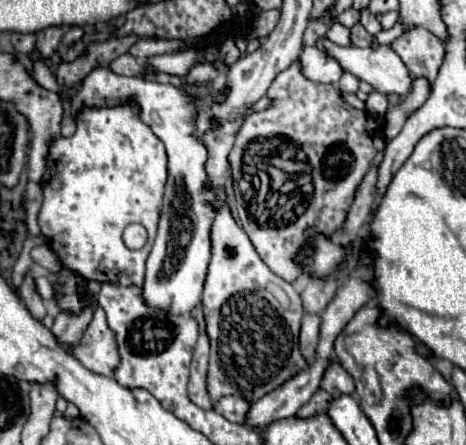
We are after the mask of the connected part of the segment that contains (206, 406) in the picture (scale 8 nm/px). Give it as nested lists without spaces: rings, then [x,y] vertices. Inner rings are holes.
[[[202,332],[198,336],[196,346],[194,346],[194,358],[192,358],[192,366],[190,366],[190,384],[188,384],[188,396],[190,396],[190,400],[196,406],[200,406],[202,410],[212,410],[212,400],[210,400],[208,390],[206,390],[208,352],[210,352],[208,336],[206,336],[206,332]]]

